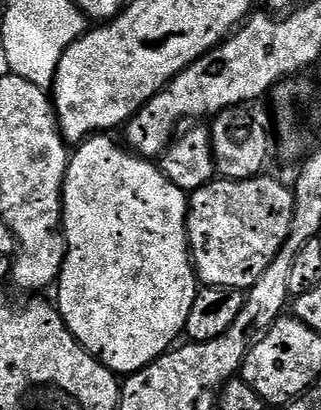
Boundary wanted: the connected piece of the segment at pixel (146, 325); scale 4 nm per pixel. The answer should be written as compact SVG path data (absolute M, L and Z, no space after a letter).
M106 133L91 135L77 144L78 151L69 156L66 164L66 180L62 186L62 228L66 230L66 260L58 275L56 306L68 329L80 341L80 345L90 355L96 356L109 371L119 377L129 377L140 369L144 369L152 361L165 355L183 338L188 321L188 313L192 313L192 301L196 301L200 290L198 276L194 273L194 260L190 257L190 242L186 236L187 192L181 191L166 174L161 166L149 159L134 154L121 142L118 143Z

